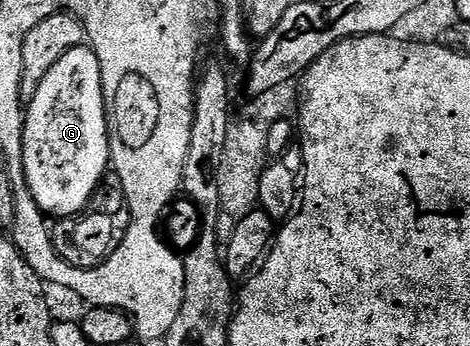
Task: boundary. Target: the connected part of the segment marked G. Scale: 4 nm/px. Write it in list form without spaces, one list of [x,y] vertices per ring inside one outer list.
[[[83,44],[66,52],[29,97],[26,118],[23,117],[21,125],[23,158],[20,168],[33,203],[47,217],[56,216],[58,220],[77,217],[86,208],[84,206],[91,203],[108,172],[112,140],[104,84],[95,49]]]

